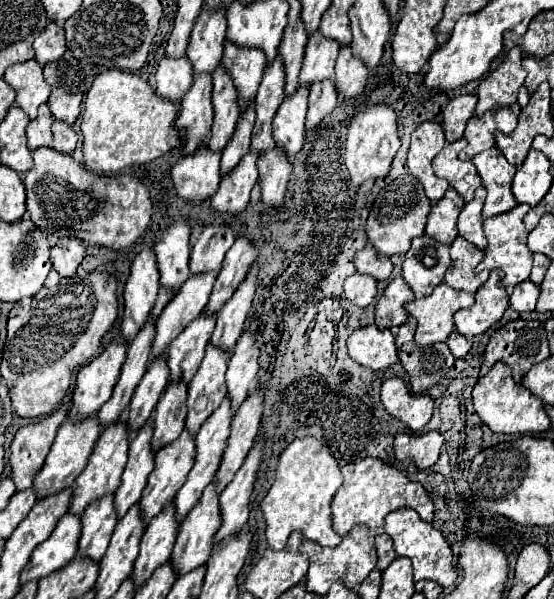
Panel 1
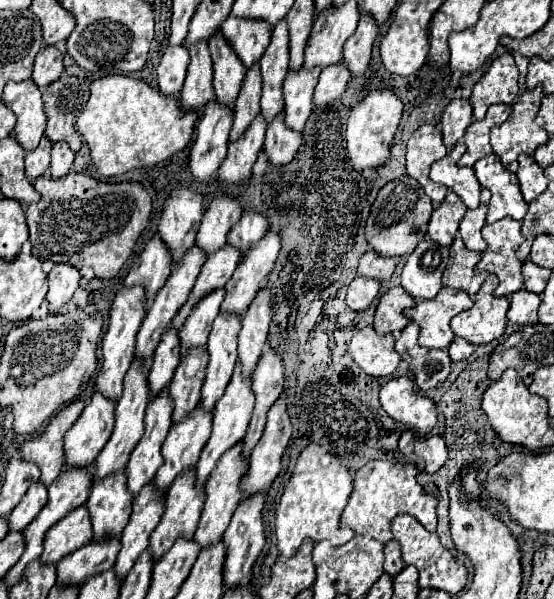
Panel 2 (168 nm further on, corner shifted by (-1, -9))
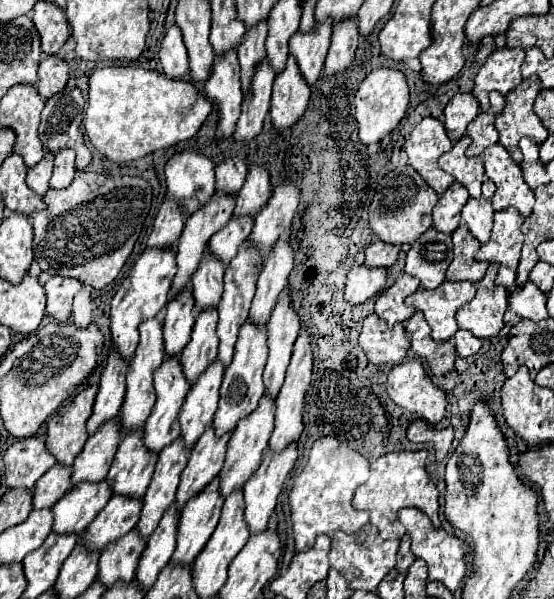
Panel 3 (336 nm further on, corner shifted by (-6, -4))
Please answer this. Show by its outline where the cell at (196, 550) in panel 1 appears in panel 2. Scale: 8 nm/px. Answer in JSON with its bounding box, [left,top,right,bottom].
[194,443,248,547]

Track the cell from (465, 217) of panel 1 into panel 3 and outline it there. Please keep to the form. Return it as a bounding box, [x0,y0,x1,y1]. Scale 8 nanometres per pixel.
[461,190,495,244]

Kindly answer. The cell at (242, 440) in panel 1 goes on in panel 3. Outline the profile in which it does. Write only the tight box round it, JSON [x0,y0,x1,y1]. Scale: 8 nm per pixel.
[265,290,299,398]

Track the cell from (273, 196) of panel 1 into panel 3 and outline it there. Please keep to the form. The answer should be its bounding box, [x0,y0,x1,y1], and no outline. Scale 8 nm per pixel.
[271,56,311,130]

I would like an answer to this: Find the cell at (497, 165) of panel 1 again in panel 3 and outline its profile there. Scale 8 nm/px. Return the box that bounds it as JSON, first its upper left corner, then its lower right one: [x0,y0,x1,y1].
[483,144,535,216]

